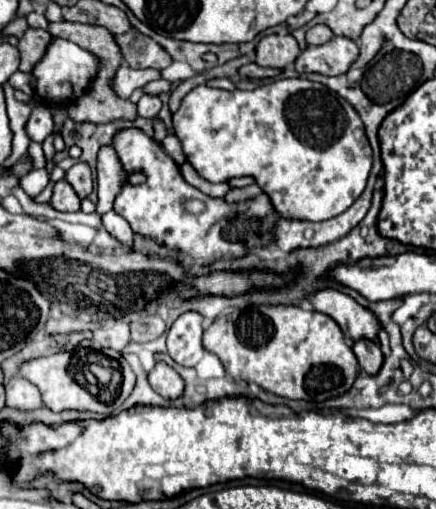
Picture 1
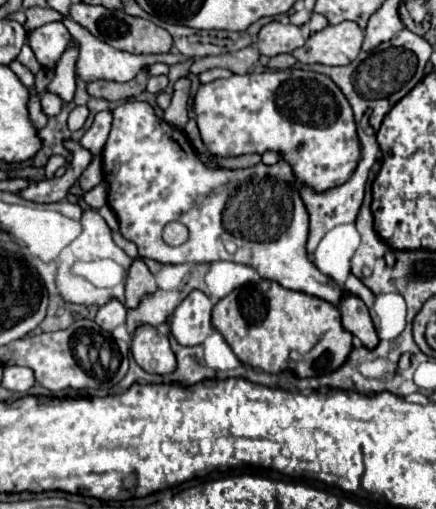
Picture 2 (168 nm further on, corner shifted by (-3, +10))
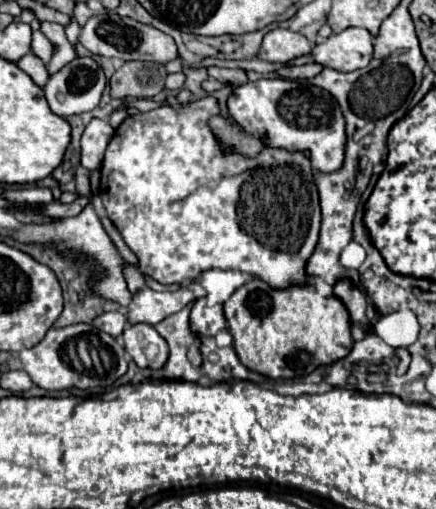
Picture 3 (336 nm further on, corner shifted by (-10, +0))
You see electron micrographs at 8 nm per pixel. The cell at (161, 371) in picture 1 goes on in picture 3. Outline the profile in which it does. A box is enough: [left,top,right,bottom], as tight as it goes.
[121,324,169,368]

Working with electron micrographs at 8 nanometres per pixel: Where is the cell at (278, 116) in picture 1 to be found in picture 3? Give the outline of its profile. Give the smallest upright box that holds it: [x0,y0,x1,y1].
[227,78,345,172]

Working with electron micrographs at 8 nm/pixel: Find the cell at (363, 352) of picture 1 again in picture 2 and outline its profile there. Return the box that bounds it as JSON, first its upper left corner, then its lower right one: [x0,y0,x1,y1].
[340,294,380,350]

